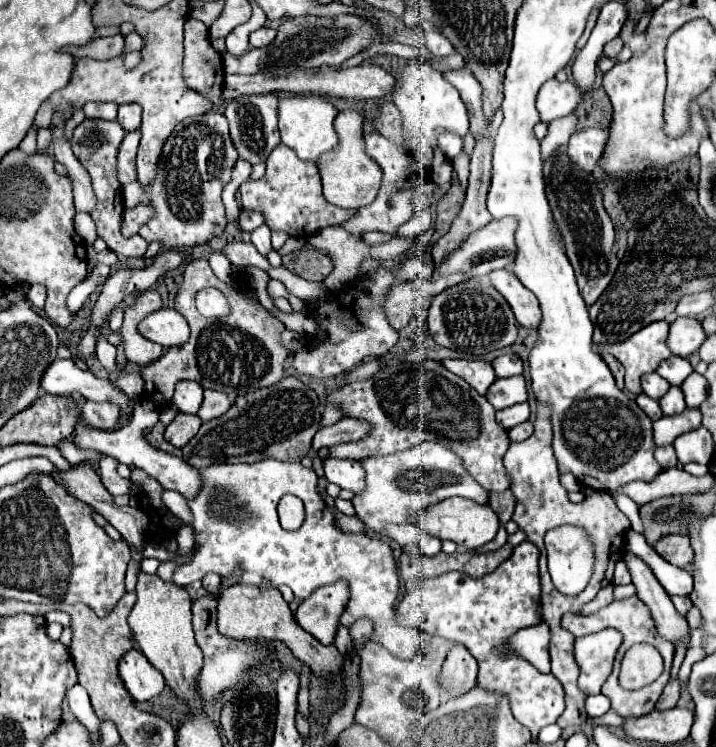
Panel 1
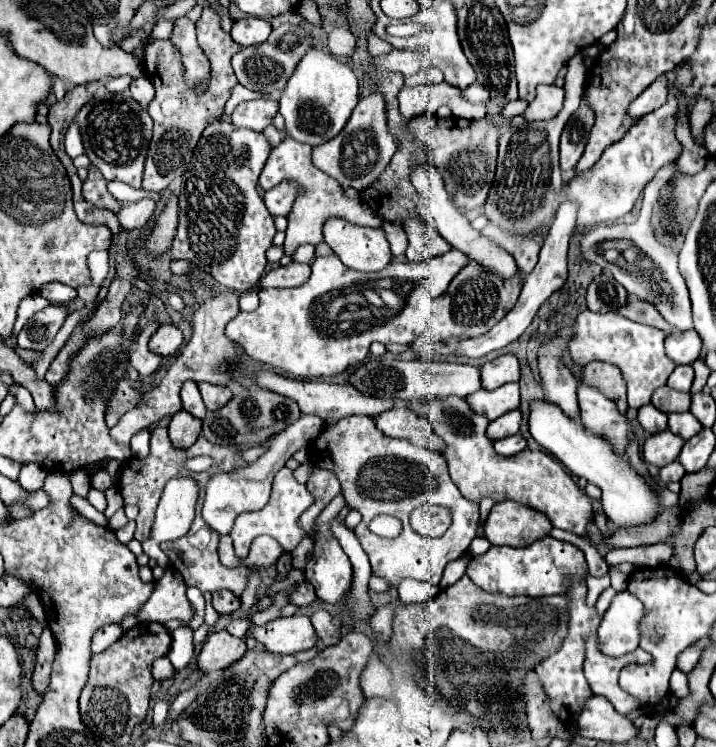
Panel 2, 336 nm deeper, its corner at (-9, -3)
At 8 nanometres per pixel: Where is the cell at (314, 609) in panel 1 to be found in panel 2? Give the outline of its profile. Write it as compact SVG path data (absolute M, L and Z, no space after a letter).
M290 616L276 618L266 626L254 626L246 632L244 638L254 636L268 652L272 654L294 654L300 650L308 650L316 644L316 632L308 616Z

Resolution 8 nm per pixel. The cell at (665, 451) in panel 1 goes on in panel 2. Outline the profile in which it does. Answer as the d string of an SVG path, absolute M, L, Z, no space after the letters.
M678 460L672 462L672 464L668 464L668 466L664 466L664 468L660 470L662 482L680 482L684 474L686 474L686 470L682 468L682 464L680 464Z

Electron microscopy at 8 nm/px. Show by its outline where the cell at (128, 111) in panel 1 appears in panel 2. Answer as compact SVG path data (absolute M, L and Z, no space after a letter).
M140 76L138 80L132 80L132 84L130 84L130 94L132 94L132 98L136 100L136 102L140 102L140 104L150 104L150 100L154 98L154 86L152 86L152 82L146 78L146 76Z

